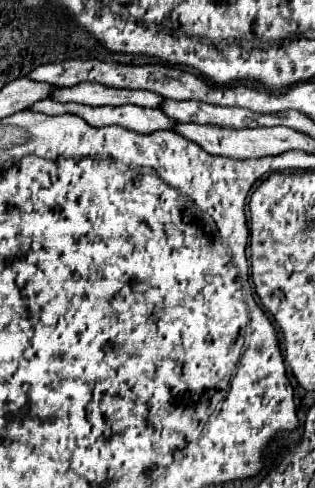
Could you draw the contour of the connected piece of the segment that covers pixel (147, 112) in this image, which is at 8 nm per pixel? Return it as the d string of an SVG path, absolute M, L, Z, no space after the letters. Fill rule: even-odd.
M43 99L41 103L33 105L31 111L45 113L45 115L73 113L85 119L93 127L121 125L135 133L155 133L161 129L173 129L177 125L177 121L169 119L161 109L145 109L137 105L91 107L91 105L81 105L81 103L59 103L55 99Z

